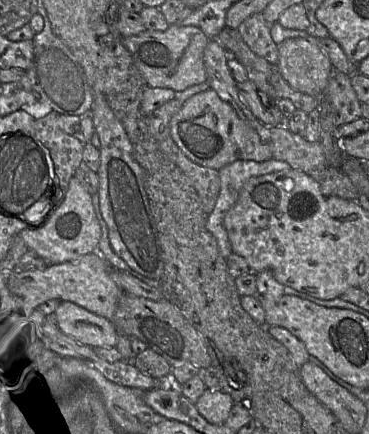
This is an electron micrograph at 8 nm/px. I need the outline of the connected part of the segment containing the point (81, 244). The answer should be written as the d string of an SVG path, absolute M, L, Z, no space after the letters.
M77 178L69 181L62 202L47 223L38 229L25 229L18 235L26 247L41 257L46 265L57 265L74 261L82 256L96 252L101 231L95 216L91 195Z

